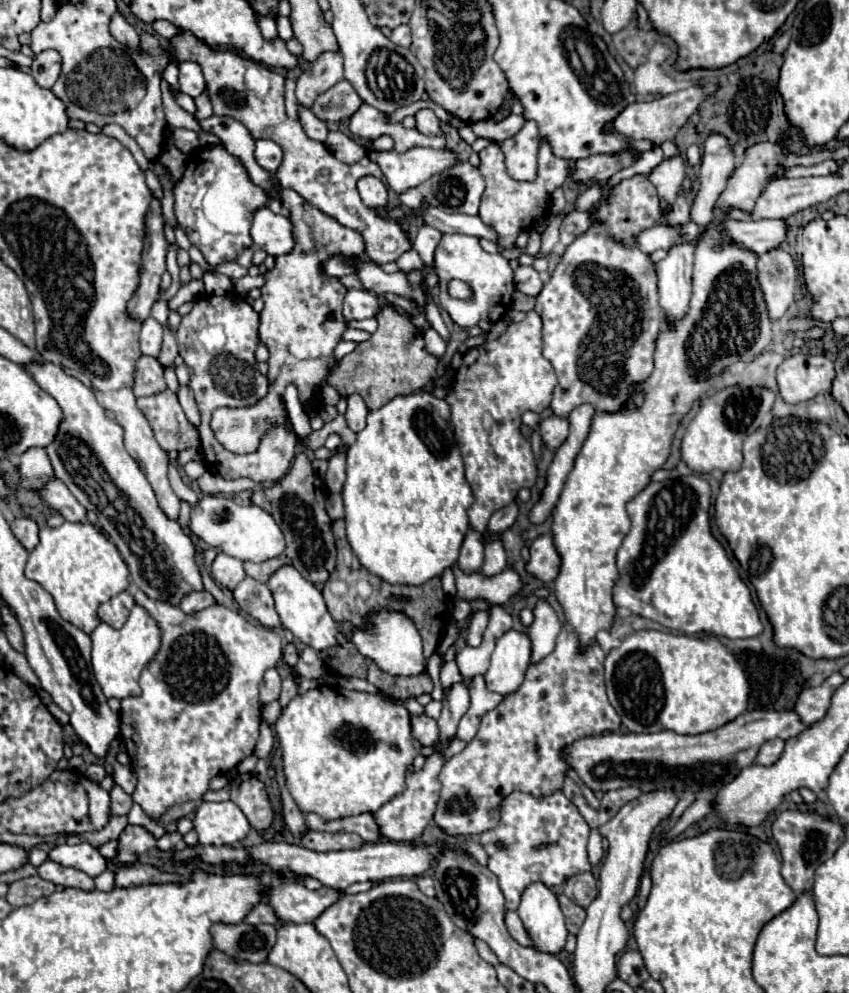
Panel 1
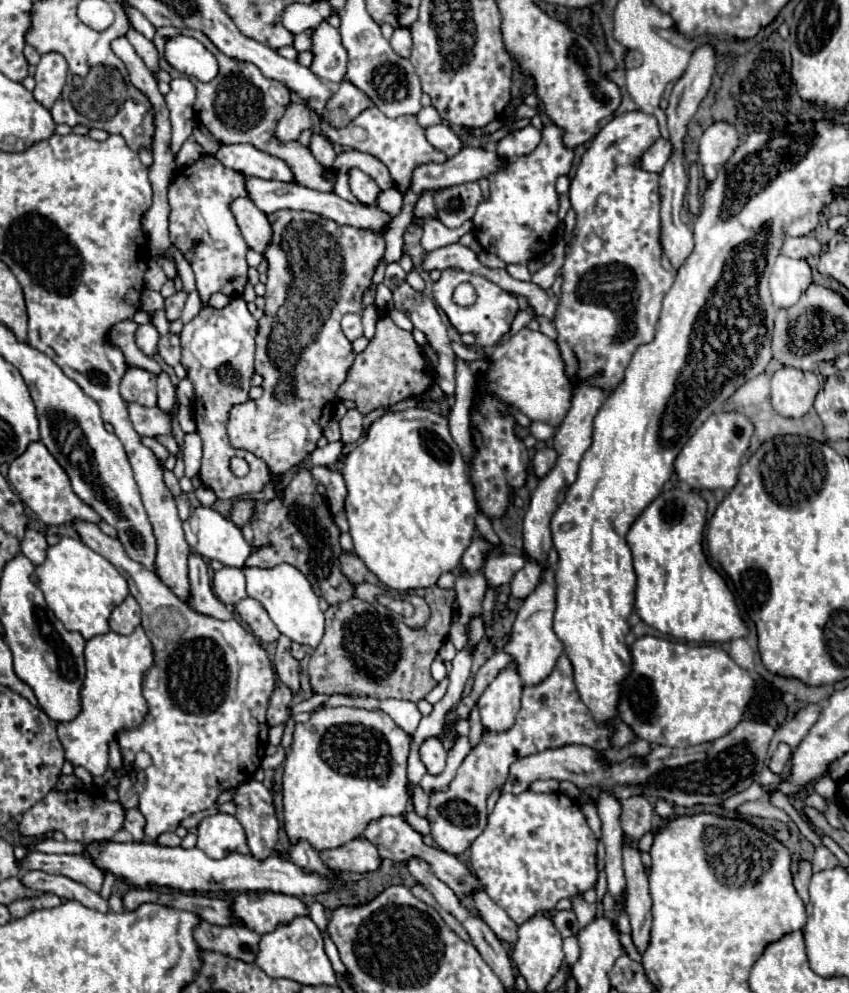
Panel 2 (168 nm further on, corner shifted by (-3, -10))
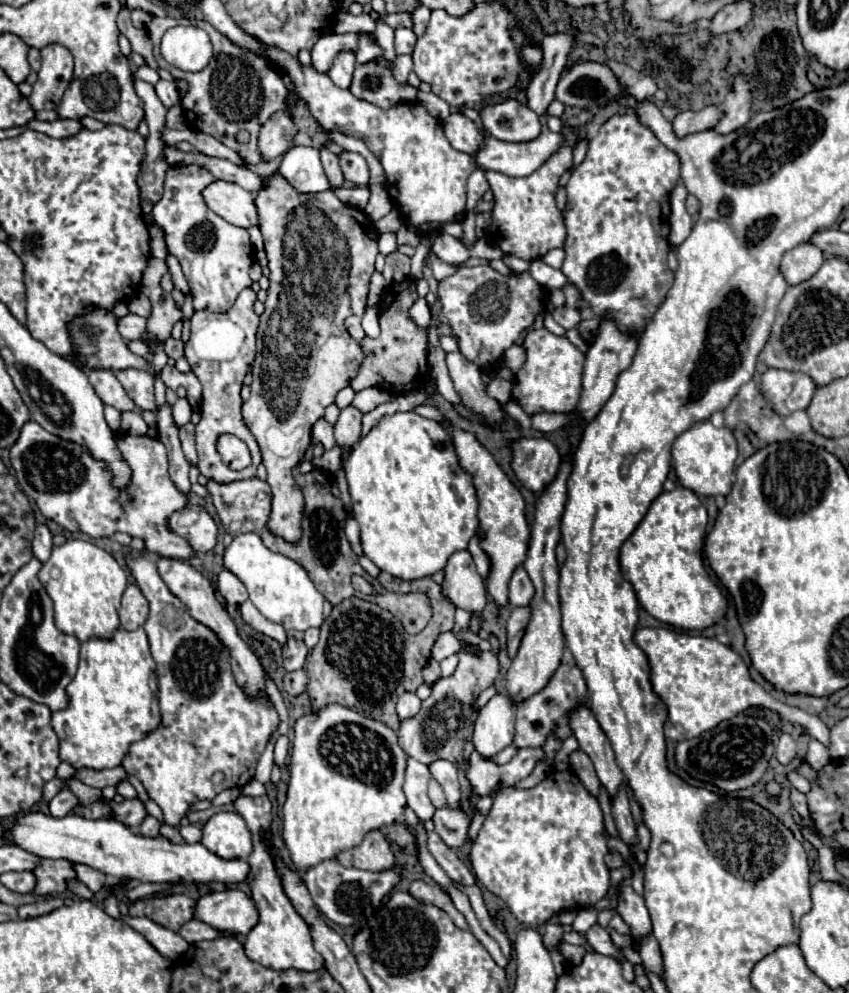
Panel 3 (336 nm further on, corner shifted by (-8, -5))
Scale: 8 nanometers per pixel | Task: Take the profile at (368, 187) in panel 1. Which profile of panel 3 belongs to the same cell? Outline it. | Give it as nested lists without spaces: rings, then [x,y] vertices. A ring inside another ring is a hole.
[[[342,151],[338,155],[338,159],[340,159],[340,167],[342,167],[342,173],[344,173],[346,181],[352,181],[356,185],[368,185],[370,171],[368,171],[368,165],[366,165],[362,155]]]

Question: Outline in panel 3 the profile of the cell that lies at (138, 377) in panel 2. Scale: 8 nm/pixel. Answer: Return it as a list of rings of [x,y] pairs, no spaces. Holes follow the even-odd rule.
[[[122,369],[116,371],[116,379],[122,383],[138,409],[154,409],[154,377],[148,371]]]

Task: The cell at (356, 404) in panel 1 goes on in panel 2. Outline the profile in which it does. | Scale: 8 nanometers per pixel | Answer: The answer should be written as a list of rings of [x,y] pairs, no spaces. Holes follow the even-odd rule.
[[[353,408],[347,410],[347,414],[341,420],[341,440],[343,442],[355,442],[363,434],[363,414]]]

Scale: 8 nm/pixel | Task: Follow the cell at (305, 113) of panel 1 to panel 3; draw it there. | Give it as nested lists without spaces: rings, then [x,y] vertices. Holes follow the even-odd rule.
[[[320,149],[320,157],[322,157],[322,165],[324,165],[324,173],[326,173],[330,189],[342,187],[344,185],[344,177],[342,177],[342,171],[340,171],[338,157],[332,151],[328,151],[328,149]]]

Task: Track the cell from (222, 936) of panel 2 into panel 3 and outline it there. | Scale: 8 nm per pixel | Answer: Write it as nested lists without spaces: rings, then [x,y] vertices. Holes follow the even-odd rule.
[[[192,919],[192,921],[188,921],[188,923],[184,923],[184,925],[180,927],[178,935],[184,937],[188,943],[198,943],[198,941],[204,941],[204,939],[224,937],[224,935],[228,935],[228,933],[220,933],[220,931],[208,927],[206,923],[200,923],[200,921]]]

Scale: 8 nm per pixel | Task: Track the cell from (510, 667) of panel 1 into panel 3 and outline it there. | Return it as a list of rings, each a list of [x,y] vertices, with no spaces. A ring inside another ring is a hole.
[[[498,693],[480,709],[472,737],[474,749],[486,759],[494,759],[502,749],[512,745],[514,723],[516,717],[512,701]]]

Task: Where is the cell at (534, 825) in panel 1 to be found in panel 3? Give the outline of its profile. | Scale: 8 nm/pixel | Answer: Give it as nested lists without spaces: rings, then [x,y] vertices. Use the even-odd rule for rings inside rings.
[[[568,769],[568,771],[552,771],[546,775],[546,779],[542,779],[538,785],[534,785],[532,789],[520,789],[520,787],[508,787],[498,791],[498,795],[494,797],[494,805],[478,833],[478,839],[472,843],[472,851],[470,851],[470,859],[472,859],[472,867],[474,867],[474,875],[478,877],[478,881],[482,885],[486,885],[494,895],[498,895],[504,905],[510,909],[510,913],[524,925],[530,927],[538,927],[544,925],[552,915],[560,913],[560,911],[578,911],[584,907],[592,907],[596,901],[600,901],[606,891],[610,889],[610,871],[604,863],[604,855],[608,853],[608,837],[606,837],[606,829],[604,829],[604,815],[600,809],[600,801],[598,797],[594,797],[592,793],[586,791],[586,787],[582,785],[582,781],[578,779],[578,775]]]

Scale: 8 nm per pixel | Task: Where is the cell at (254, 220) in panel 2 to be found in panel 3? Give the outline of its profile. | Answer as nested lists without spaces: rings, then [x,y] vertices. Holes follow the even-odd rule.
[[[212,181],[204,191],[202,197],[206,205],[224,217],[228,223],[234,223],[238,227],[252,227],[258,225],[254,195],[250,191],[244,191],[242,187],[236,187],[236,183],[228,181]]]

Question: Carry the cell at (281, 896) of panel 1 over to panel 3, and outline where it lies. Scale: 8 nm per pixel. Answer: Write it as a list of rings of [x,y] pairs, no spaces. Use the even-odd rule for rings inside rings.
[[[214,891],[196,901],[194,919],[216,931],[246,935],[256,925],[256,907],[252,907],[252,899],[242,891]]]

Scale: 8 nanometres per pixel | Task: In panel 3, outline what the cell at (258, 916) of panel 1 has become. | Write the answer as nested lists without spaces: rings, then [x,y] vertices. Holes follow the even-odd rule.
[[[168,895],[168,897],[152,897],[140,899],[130,905],[130,917],[148,917],[150,921],[178,931],[184,923],[192,919],[196,901],[186,895]]]

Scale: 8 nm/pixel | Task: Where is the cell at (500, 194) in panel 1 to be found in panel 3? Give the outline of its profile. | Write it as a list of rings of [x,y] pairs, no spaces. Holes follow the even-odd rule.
[[[566,127],[566,143],[554,153],[540,169],[536,169],[528,177],[508,177],[498,171],[486,171],[490,189],[494,193],[494,209],[492,209],[492,225],[486,231],[486,239],[492,245],[498,245],[502,253],[516,255],[526,261],[534,261],[548,253],[554,247],[562,247],[566,239],[564,231],[564,217],[562,211],[556,207],[556,189],[562,173],[572,167],[572,143],[576,139],[576,131]]]

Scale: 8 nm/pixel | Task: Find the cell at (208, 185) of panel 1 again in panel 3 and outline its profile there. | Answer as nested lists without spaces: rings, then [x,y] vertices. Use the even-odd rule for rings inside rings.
[[[168,167],[164,193],[152,207],[152,219],[164,233],[168,253],[172,253],[182,265],[184,277],[192,289],[194,309],[224,313],[232,307],[238,293],[252,285],[248,269],[254,263],[254,251],[246,229],[224,221],[206,207],[200,191],[208,183],[212,183],[212,175],[202,167]]]

